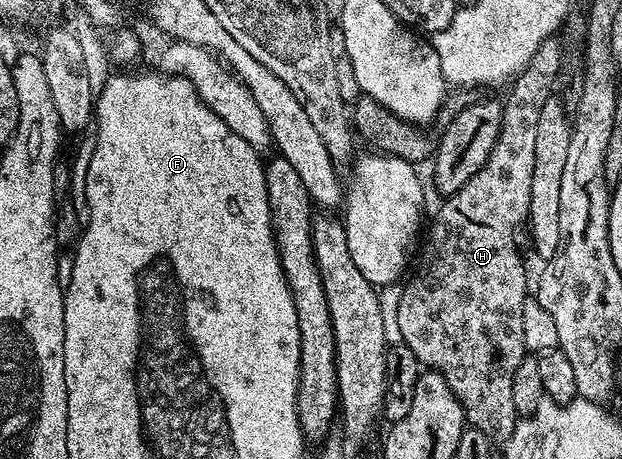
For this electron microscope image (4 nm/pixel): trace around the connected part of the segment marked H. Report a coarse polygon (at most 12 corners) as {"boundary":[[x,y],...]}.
{"boundary":[[564,50],[503,100],[483,166],[440,201],[400,339],[468,427],[510,436],[535,134]]}

